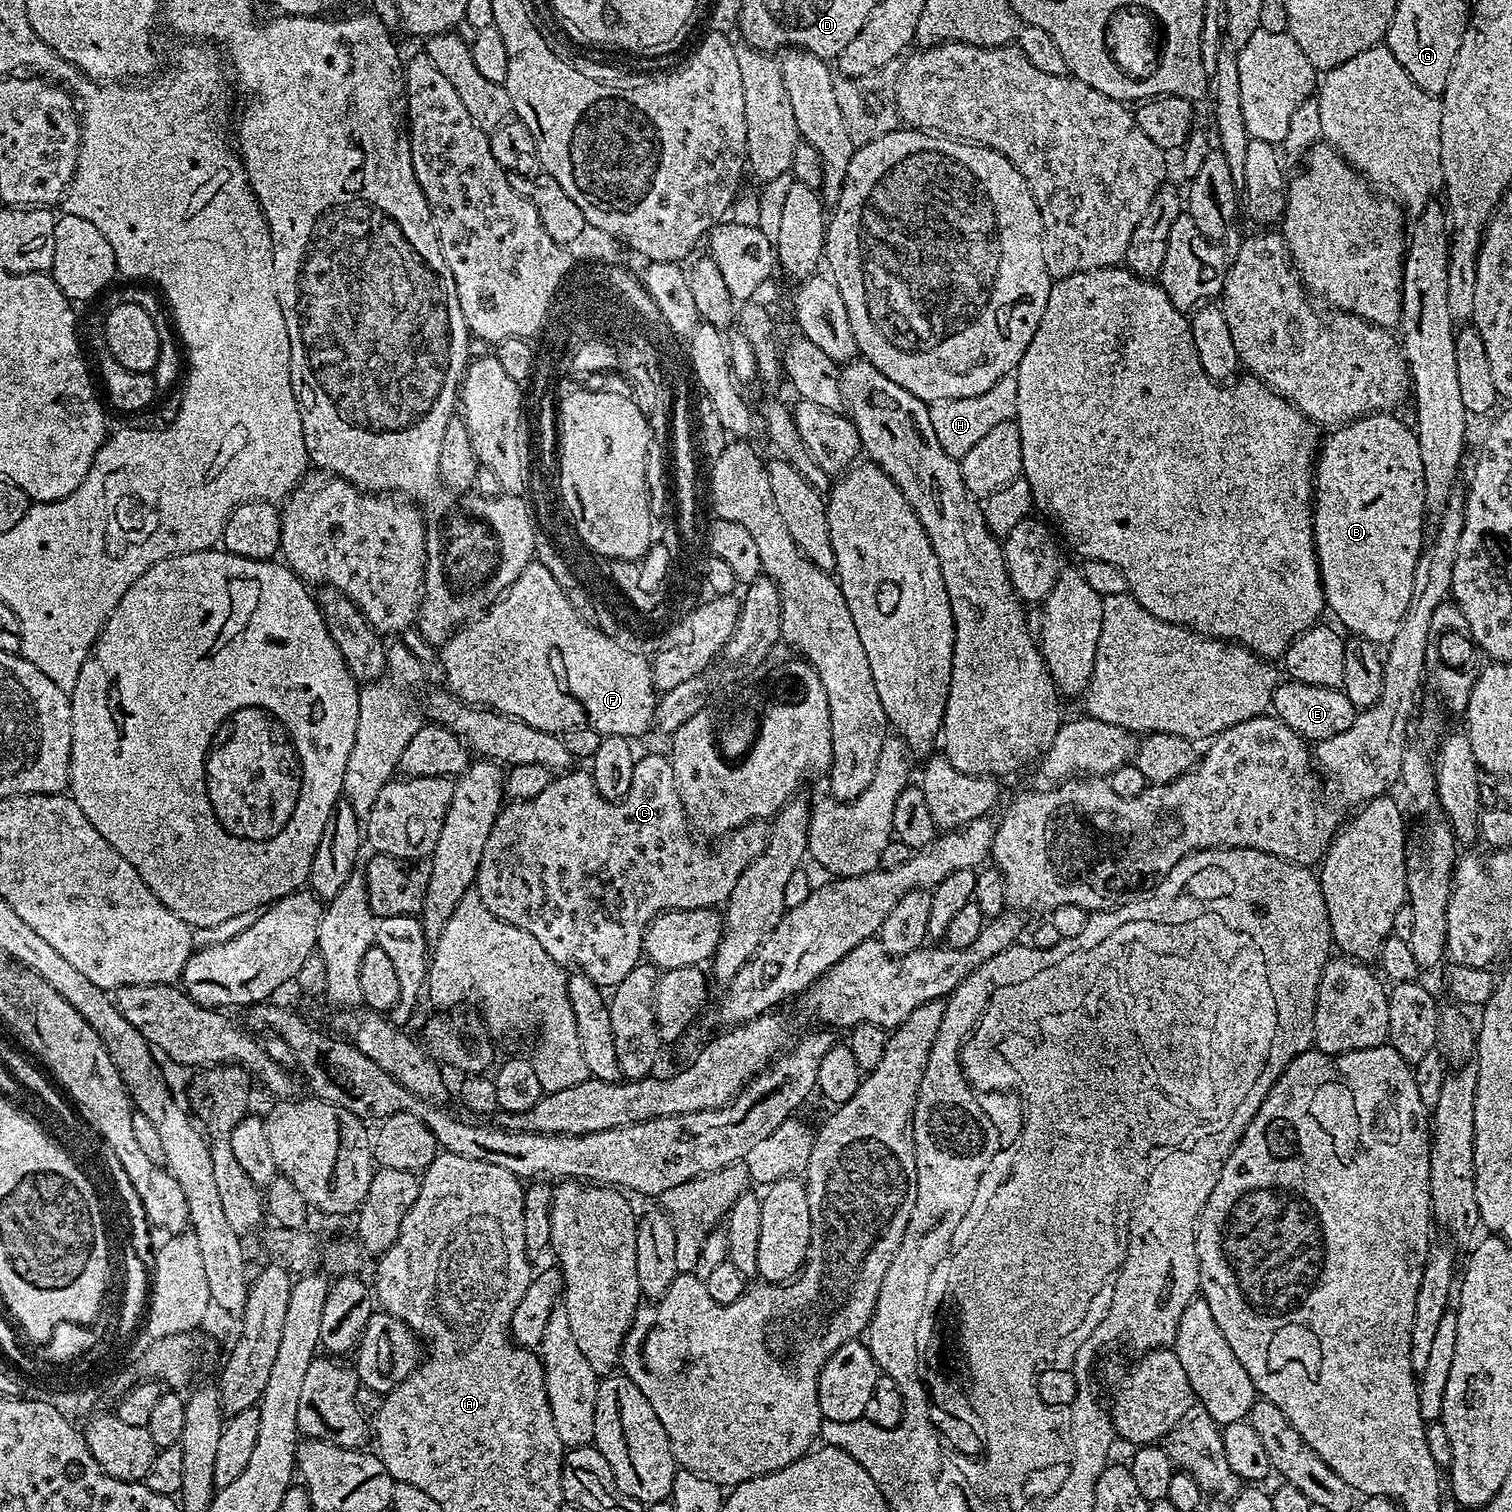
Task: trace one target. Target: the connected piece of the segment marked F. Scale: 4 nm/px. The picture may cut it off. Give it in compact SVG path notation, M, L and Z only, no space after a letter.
M533 562L526 566L526 570L522 570L522 574L518 574L518 578L509 586L508 591L495 604L489 606L484 615L468 621L463 628L457 628L450 639L444 641L438 652L438 664L444 667L445 682L443 681L443 683L447 686L447 689L467 704L481 708L491 708L494 712L500 712L503 716L513 716L514 719L526 722L538 730L546 730L557 734L566 731L570 727L568 708L576 707L584 715L581 717L587 724L595 732L600 733L601 736L637 738L636 736L642 735L648 727L650 729L653 727L658 701L658 689L653 680L653 670L649 657L640 655L639 651L622 650L613 638L600 632L595 623L581 618L576 612L575 606L566 598L562 586L558 586L558 582L554 582L554 574L550 574L550 570L546 570L546 566L542 566L539 562Z

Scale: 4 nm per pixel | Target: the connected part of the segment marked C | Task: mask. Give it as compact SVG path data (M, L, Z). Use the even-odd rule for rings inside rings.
M641 755L626 798L615 802L598 794L591 771L576 771L557 775L533 800L501 807L494 830L486 838L474 888L499 920L534 934L556 964L585 972L602 990L614 990L641 963L644 934L654 917L681 908L716 908L728 901L742 870L768 845L769 825L751 820L728 833L713 852L707 852L692 841L680 786L667 755Z

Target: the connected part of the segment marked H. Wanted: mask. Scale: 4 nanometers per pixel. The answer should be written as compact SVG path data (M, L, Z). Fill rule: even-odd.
M1015 375L1003 376L990 390L978 394L974 398L954 398L953 400L933 400L930 404L930 422L934 426L934 434L938 434L938 442L942 442L942 450L957 458L964 456L966 450L972 449L991 428L998 422L1016 419L1018 406L1018 382Z

